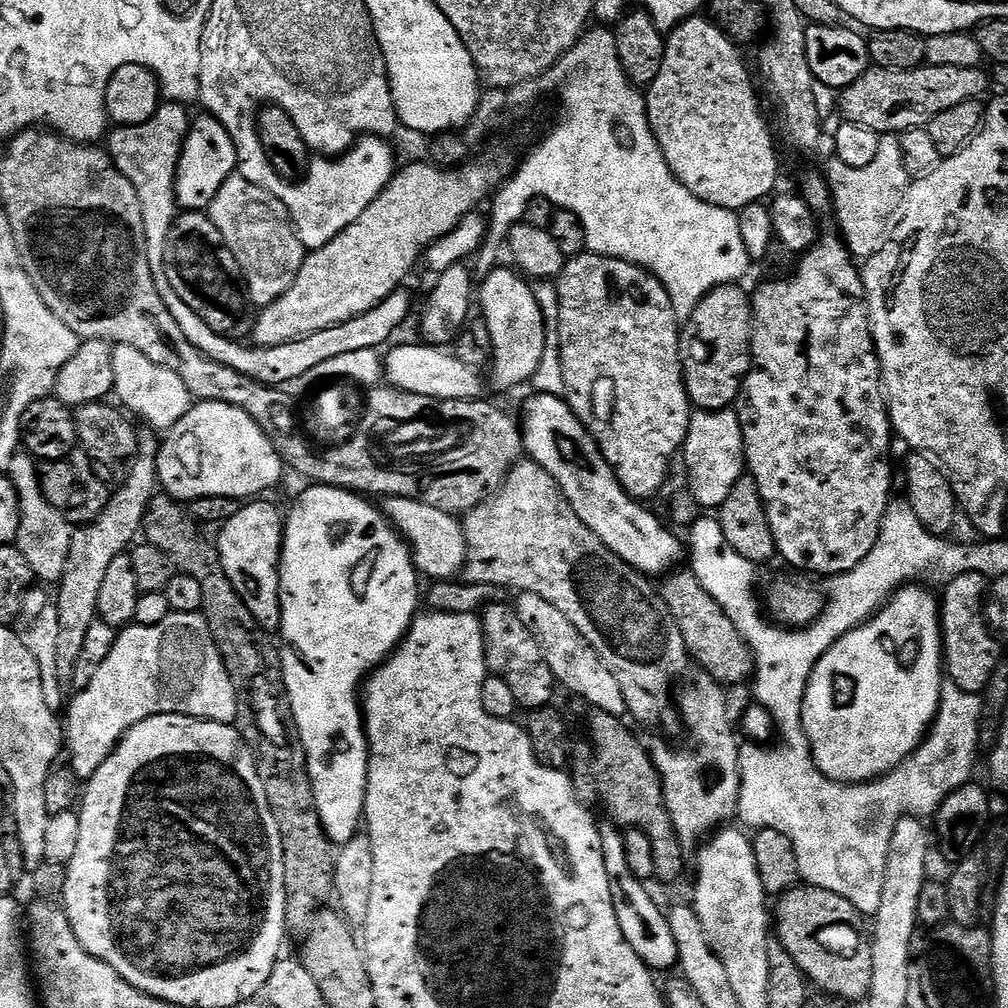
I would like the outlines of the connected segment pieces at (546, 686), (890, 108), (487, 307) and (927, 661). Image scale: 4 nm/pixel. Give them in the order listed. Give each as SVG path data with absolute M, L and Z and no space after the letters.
M511 603L490 604L483 609L484 657L491 675L502 678L510 690L514 690L514 698L521 709L546 708L553 703L552 691L558 685L552 676L548 664L540 654L536 639L522 626L522 618L518 618L515 607Z
M875 66L869 67L867 72L858 78L858 82L843 89L840 96L840 112L849 124L866 126L870 130L881 134L899 134L911 128L927 128L928 123L942 110L950 110L950 106L958 106L958 102L977 99L990 86L989 77L982 74L980 68L959 68L958 66L921 66L909 72L895 72Z
M511 267L492 272L478 288L478 308L490 338L490 369L500 388L516 388L539 373L546 350L546 326L533 285Z
M905 586L881 607L876 615L868 619L864 624L858 625L854 630L850 630L814 666L810 674L808 689L804 695L804 709L802 718L804 719L804 729L808 735L808 741L812 747L812 761L816 764L817 770L822 773L827 780L834 780L841 786L851 786L854 784L866 784L879 777L887 776L893 772L898 765L915 750L924 737L928 735L929 728L932 727L932 719L936 716L936 711L940 705L940 687L945 683L942 675L942 641L940 639L940 605L937 597L932 597L924 586Z

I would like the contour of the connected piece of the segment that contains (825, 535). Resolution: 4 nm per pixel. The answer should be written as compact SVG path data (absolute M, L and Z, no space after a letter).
M833 234L825 238L817 239L816 243L799 257L798 263L795 265L794 271L785 275L783 279L769 279L764 282L760 289L755 293L751 293L750 299L752 301L752 371L744 377L744 386L742 395L738 400L738 415L740 418L740 425L742 426L742 434L744 435L744 459L746 461L747 471L754 478L754 482L760 491L760 497L764 503L764 509L768 515L770 522L770 530L774 534L774 542L776 543L776 551L779 559L785 560L792 568L801 568L804 572L821 572L824 578L831 578L838 575L839 572L849 572L854 570L854 566L858 566L858 562L862 562L862 558L866 558L866 554L870 554L870 550L874 550L874 542L878 542L878 534L882 526L882 518L886 514L890 503L892 492L892 468L888 465L888 447L894 441L894 433L892 431L892 422L888 419L888 405L882 387L880 378L880 360L876 357L876 347L872 341L872 327L868 321L868 301L864 298L864 277L861 269L854 265L854 257L848 248L844 245L843 239L839 235Z

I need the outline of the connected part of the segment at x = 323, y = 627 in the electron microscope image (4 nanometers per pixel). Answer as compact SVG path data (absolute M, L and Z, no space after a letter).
M312 484L305 488L308 489L293 502L292 509L286 512L284 547L280 550L280 605L282 606L278 633L278 640L281 640L279 643L282 645L279 649L280 669L284 671L284 688L288 692L288 704L292 707L292 717L308 759L308 773L320 821L328 839L333 845L339 846L353 840L361 831L364 799L366 798L368 737L364 734L362 700L358 693L366 677L392 655L392 651L399 646L404 635L408 633L408 629L412 627L412 621L418 615L416 607L422 604L422 588L420 592L422 580L416 571L415 564L412 563L412 550L408 546L408 541L392 527L392 523L388 521L383 511L377 505L376 508L372 505L375 503L371 499L354 492L347 492L345 488L331 488L325 484Z

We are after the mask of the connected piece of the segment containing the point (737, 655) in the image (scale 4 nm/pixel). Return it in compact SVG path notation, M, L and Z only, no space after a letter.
M673 570L663 577L658 591L665 606L670 610L674 622L684 639L691 659L705 676L714 678L719 684L747 685L754 676L754 661L748 643L738 634L738 626L726 618L726 610L702 590L702 582L691 570Z

